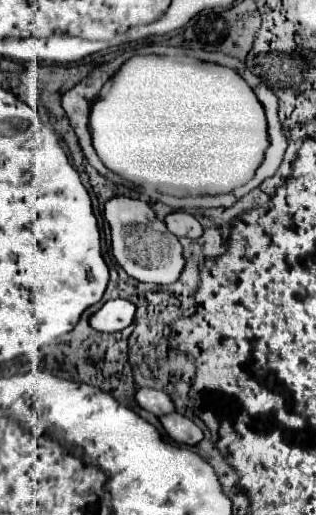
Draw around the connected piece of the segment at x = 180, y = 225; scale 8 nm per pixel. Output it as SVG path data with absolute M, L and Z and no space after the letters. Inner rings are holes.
M180 210L170 212L164 218L164 222L166 222L168 230L174 236L178 236L178 238L182 238L182 236L186 236L186 238L200 238L200 234L202 234L200 222L192 214L188 214L188 212L180 212Z

